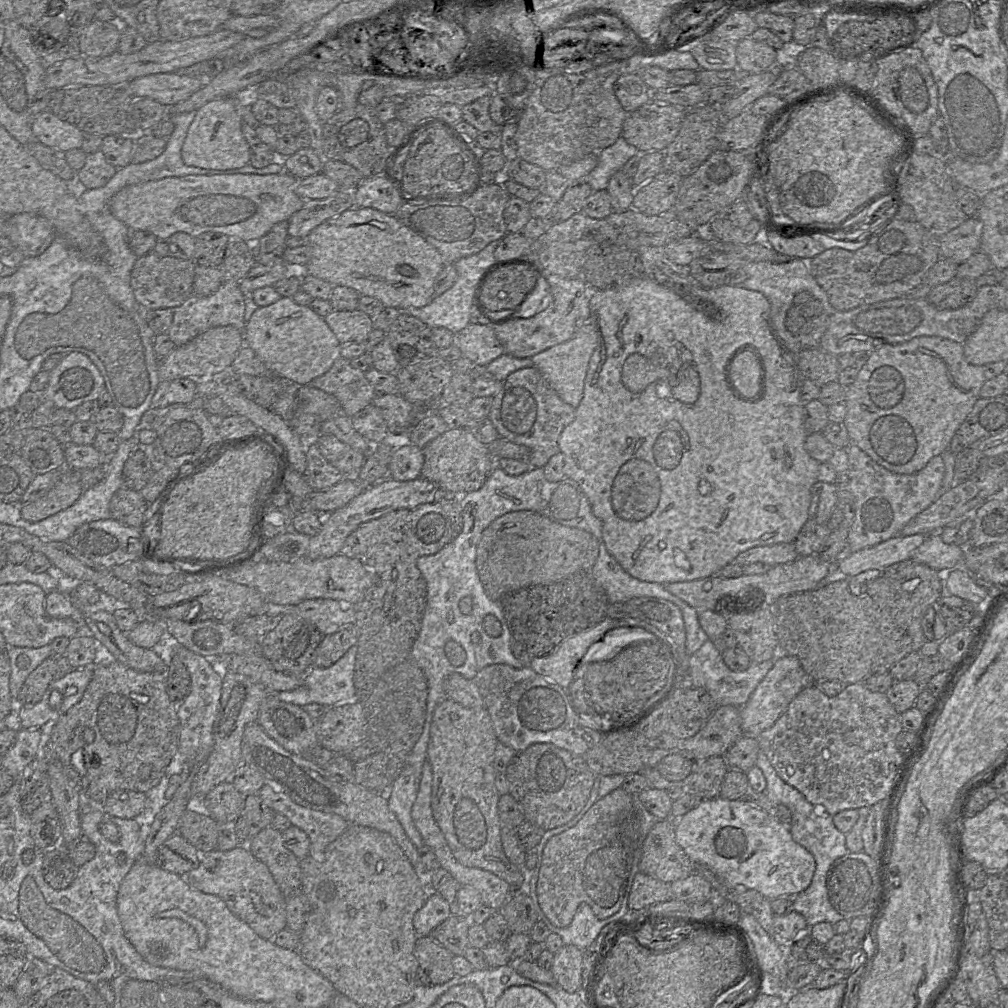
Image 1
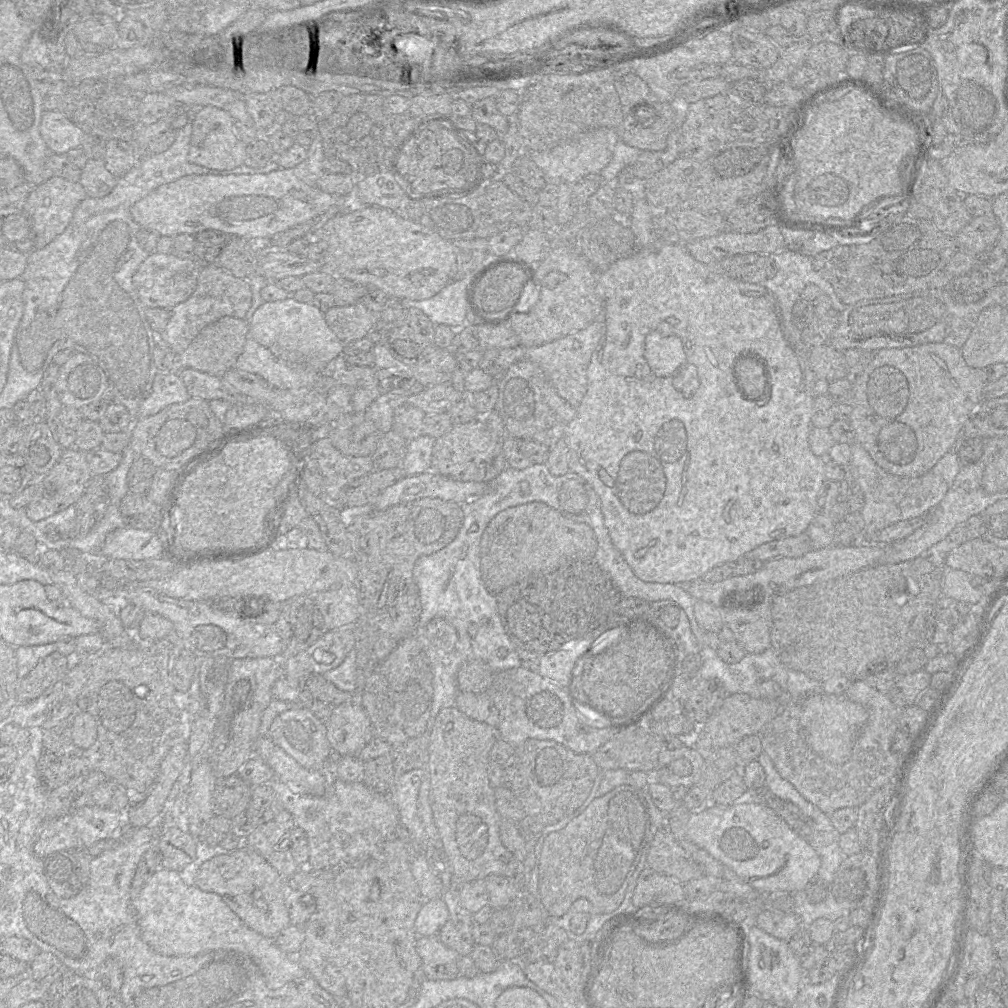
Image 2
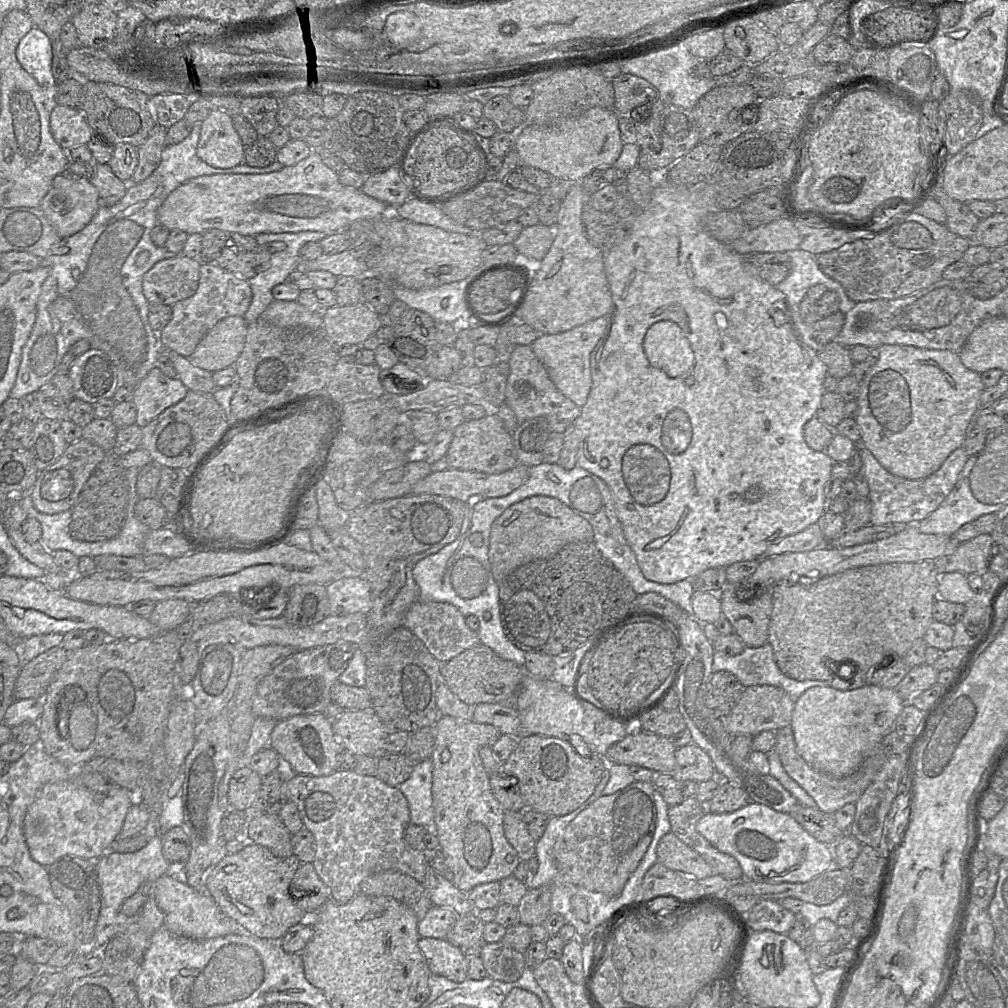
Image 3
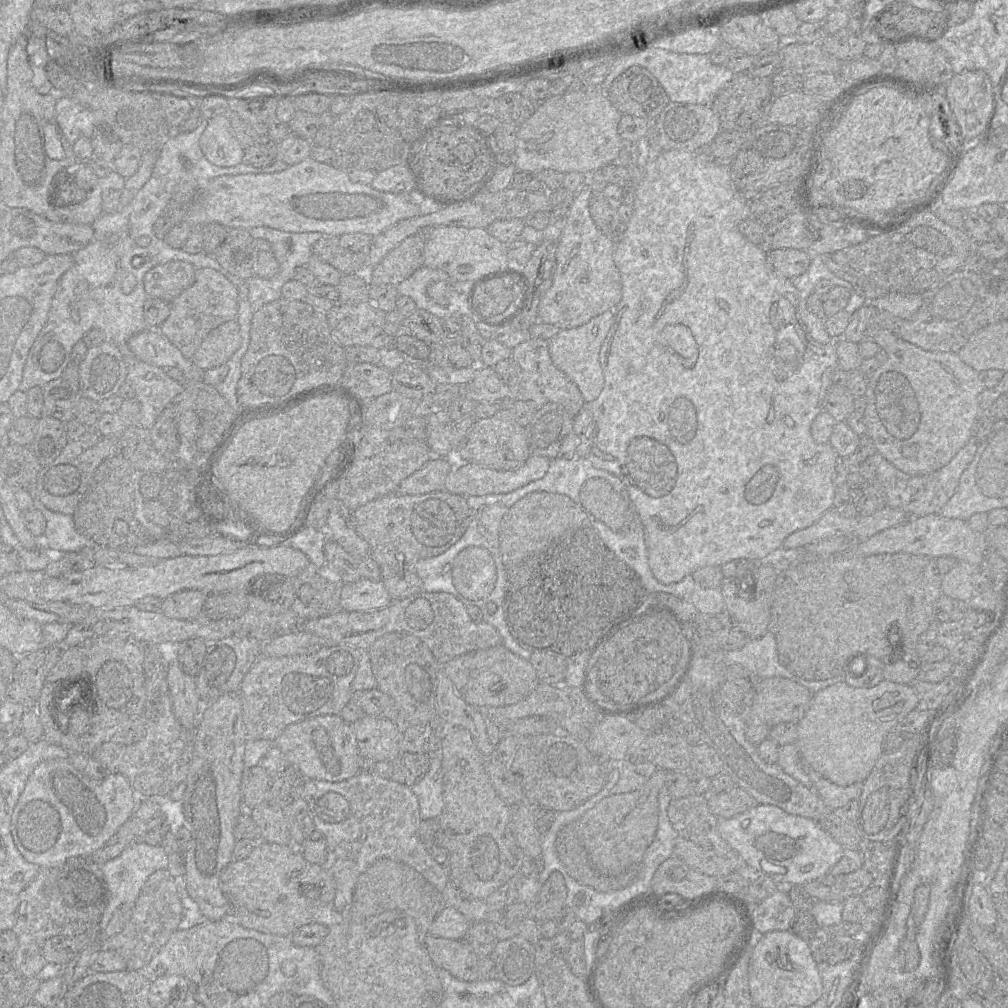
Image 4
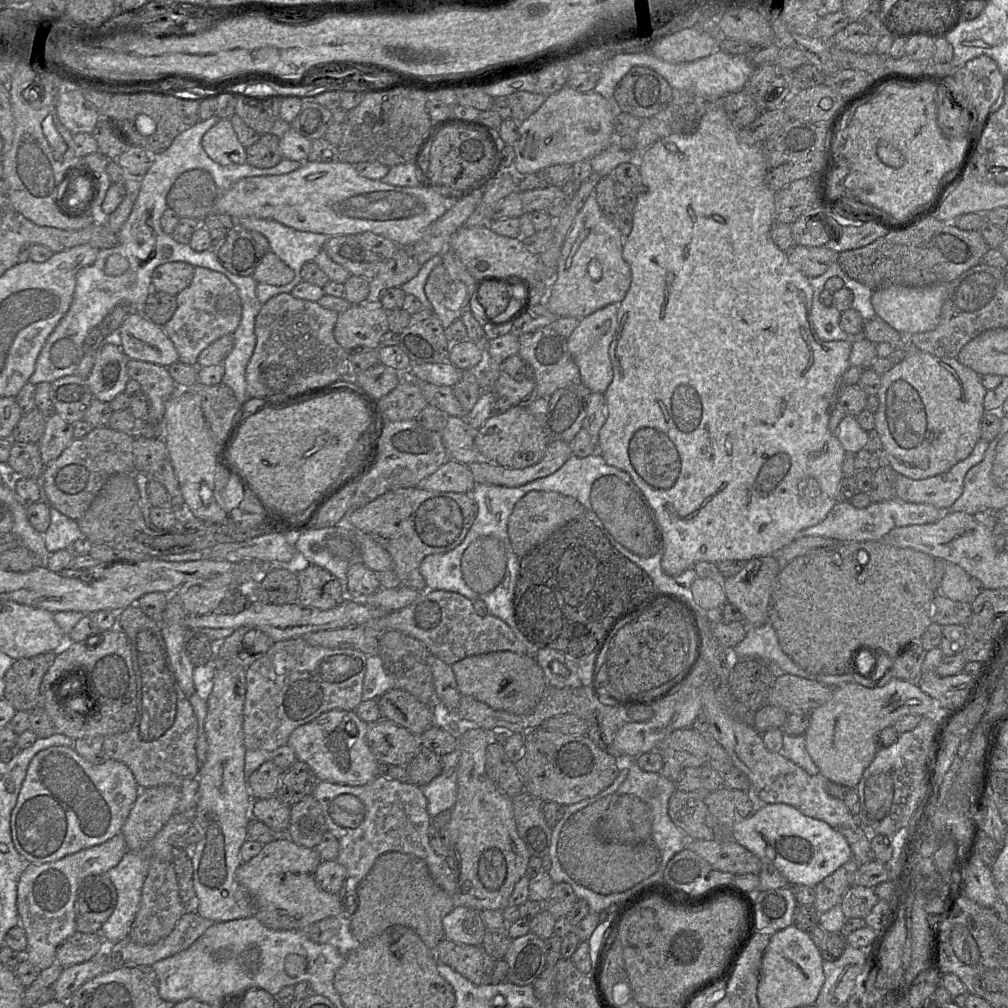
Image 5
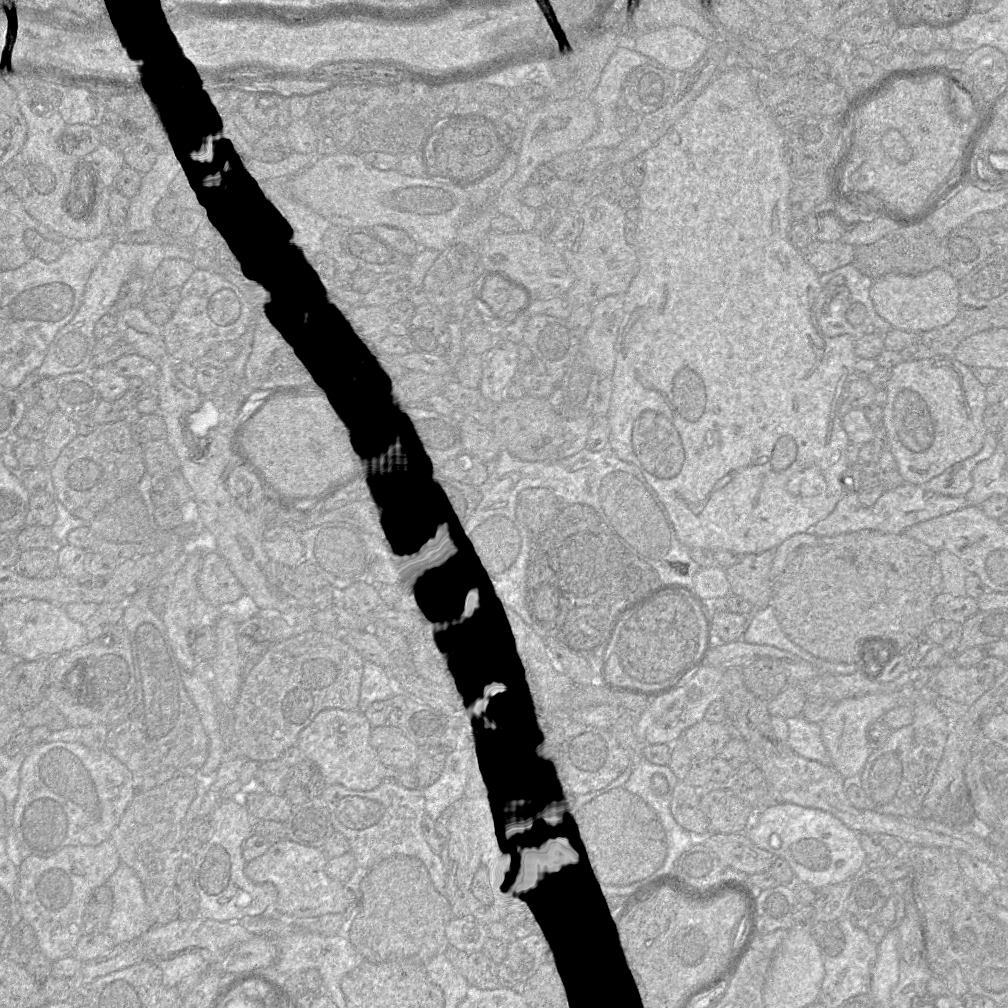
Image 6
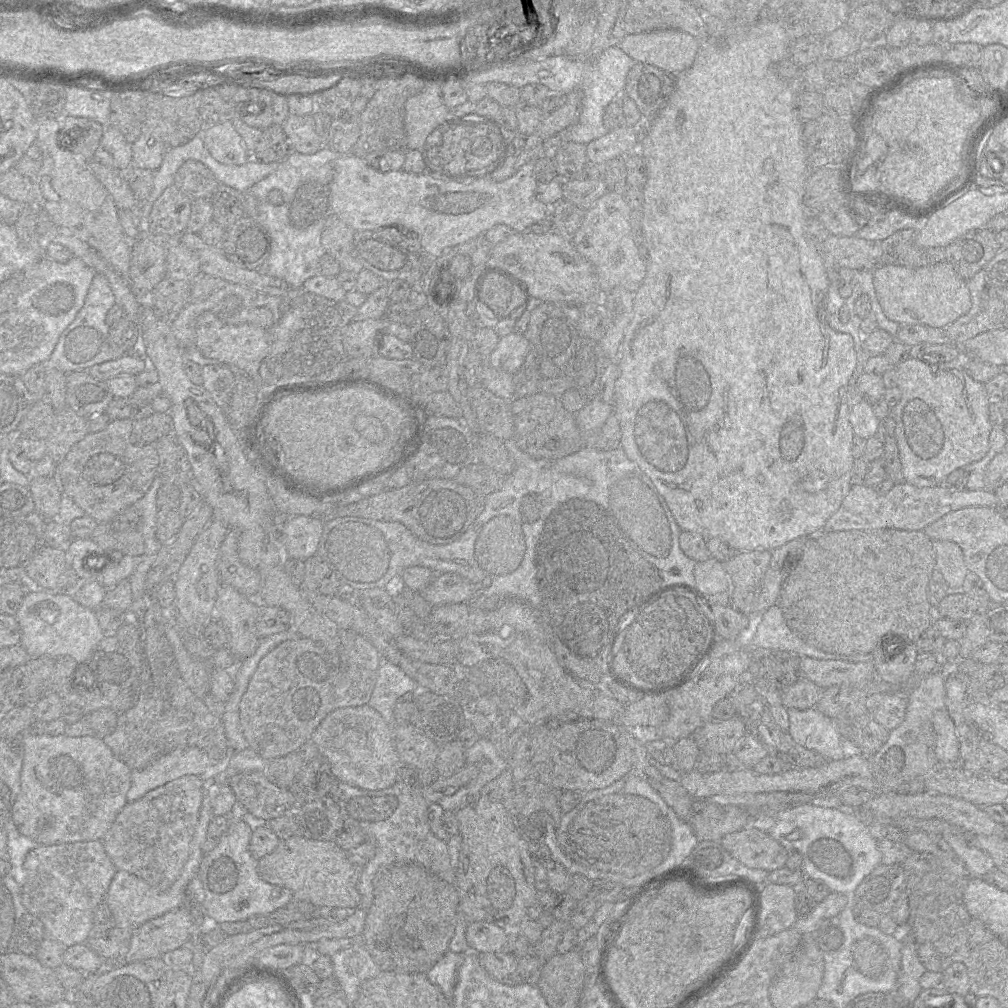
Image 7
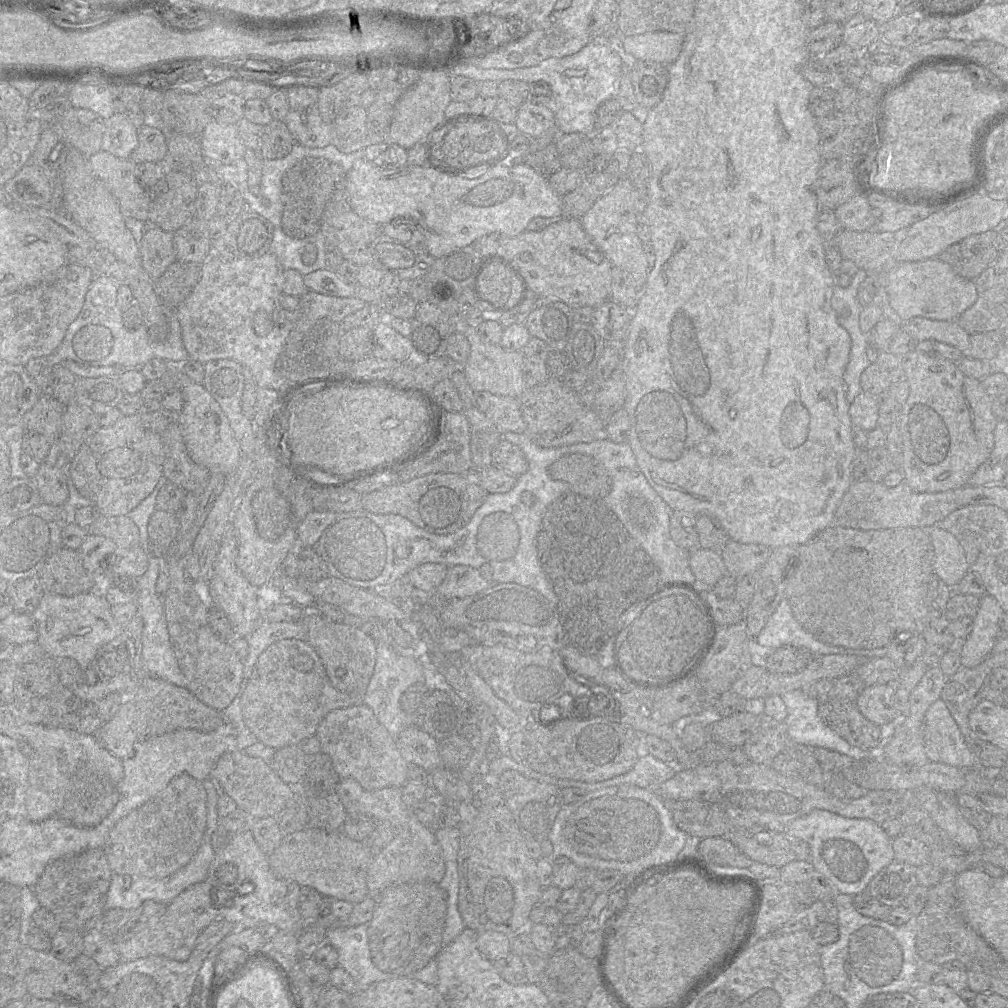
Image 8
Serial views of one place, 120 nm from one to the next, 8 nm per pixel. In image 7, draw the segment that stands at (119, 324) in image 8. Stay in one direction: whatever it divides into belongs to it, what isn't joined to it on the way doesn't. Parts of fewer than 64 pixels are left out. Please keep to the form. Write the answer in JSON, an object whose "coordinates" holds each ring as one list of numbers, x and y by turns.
{"coordinates":[[97,273,92,279,83,307,60,335,50,358,43,362,46,370,54,368,68,374,127,355,124,352,116,352,109,344,110,327,106,325,105,318,114,304,115,297,108,280,102,274]]}

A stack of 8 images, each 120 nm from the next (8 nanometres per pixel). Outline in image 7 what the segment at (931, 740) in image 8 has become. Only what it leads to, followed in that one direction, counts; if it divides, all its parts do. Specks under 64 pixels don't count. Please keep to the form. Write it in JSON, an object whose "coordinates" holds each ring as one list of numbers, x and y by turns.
{"coordinates":[[946,709,937,710,932,718,935,732,935,756,940,764,959,764,959,741,954,722]]}

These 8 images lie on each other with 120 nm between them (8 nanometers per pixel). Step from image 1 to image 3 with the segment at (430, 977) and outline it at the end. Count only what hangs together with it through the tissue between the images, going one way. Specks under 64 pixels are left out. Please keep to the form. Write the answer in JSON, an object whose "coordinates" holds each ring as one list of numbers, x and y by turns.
{"coordinates":[[420,937,418,946,431,974,443,976,454,982,468,979,467,956,446,939]]}

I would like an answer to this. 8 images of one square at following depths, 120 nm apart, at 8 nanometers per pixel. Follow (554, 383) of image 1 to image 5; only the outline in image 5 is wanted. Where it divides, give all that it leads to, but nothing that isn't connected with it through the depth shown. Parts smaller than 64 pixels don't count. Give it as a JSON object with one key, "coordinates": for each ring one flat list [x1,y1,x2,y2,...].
{"coordinates":[[609,304,580,319,576,329,567,338,569,352,579,368,580,381,591,392,604,393,613,379,609,347,617,329,617,305]]}

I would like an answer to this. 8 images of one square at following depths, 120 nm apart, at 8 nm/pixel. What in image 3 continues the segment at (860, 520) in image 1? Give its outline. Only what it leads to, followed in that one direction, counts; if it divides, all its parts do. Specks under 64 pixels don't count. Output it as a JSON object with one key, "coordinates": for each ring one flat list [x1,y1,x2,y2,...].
{"coordinates":[[857,445,857,450,860,451,863,475,869,486,868,499,871,503,871,523,874,525,899,522,907,525,917,525,934,512,950,494,969,459,964,449,962,447,958,448,930,476,919,480,909,480,888,472,863,446]]}

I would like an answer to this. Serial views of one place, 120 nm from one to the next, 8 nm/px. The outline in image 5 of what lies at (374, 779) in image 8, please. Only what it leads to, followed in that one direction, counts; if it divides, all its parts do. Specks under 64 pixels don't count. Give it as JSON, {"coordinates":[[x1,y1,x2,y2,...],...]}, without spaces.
{"coordinates":[[334,709,297,727,286,745,293,748,297,761,306,763,320,781,361,786,380,774,380,763,366,741,367,729,368,723,359,718,355,711]]}

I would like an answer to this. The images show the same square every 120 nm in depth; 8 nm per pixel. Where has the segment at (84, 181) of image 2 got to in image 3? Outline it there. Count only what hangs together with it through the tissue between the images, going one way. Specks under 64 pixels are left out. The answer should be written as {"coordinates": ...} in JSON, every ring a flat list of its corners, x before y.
{"coordinates":[[94,164,94,171,89,178,98,191,98,205,111,207,126,193,128,183,120,180,108,164]]}

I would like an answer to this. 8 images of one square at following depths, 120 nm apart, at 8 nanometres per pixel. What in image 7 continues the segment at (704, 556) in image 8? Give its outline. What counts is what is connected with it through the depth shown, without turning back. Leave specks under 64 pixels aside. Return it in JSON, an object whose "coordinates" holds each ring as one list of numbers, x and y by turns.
{"coordinates":[[710,557,706,561,697,562,694,568,696,592,705,599,723,592,731,592,731,582,725,571,724,563]]}

